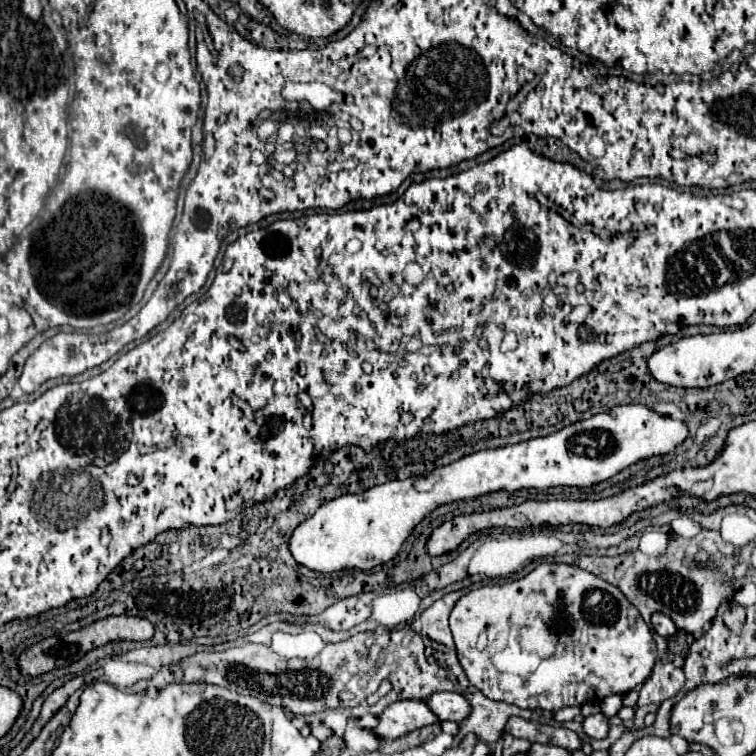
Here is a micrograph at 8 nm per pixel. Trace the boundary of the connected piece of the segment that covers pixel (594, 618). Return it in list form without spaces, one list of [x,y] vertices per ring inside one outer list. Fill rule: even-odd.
[[[542,563],[518,581],[480,587],[462,595],[450,613],[450,629],[468,681],[488,699],[512,703],[522,709],[558,711],[566,705],[600,703],[608,693],[624,695],[646,681],[656,661],[656,643],[650,627],[620,589],[576,565],[564,563]],[[512,647],[518,647],[520,653],[534,653],[532,669],[522,655],[516,657],[518,661],[506,659]]]

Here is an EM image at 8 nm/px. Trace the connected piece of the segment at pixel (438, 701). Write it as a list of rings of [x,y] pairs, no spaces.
[[[432,693],[424,701],[440,721],[462,721],[470,713],[470,703],[460,693]]]

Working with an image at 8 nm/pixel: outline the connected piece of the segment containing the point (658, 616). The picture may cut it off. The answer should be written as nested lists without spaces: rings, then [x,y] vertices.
[[[654,613],[654,615],[652,615],[652,627],[654,627],[654,631],[656,631],[660,637],[670,637],[670,635],[674,635],[674,631],[676,631],[676,625],[674,625],[672,619],[666,617],[664,613]]]

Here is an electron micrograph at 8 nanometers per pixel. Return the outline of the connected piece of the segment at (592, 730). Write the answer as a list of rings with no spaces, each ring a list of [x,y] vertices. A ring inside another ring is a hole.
[[[596,713],[596,715],[588,715],[582,723],[584,727],[584,733],[592,739],[604,739],[606,733],[608,733],[608,719],[602,715],[602,713]]]

